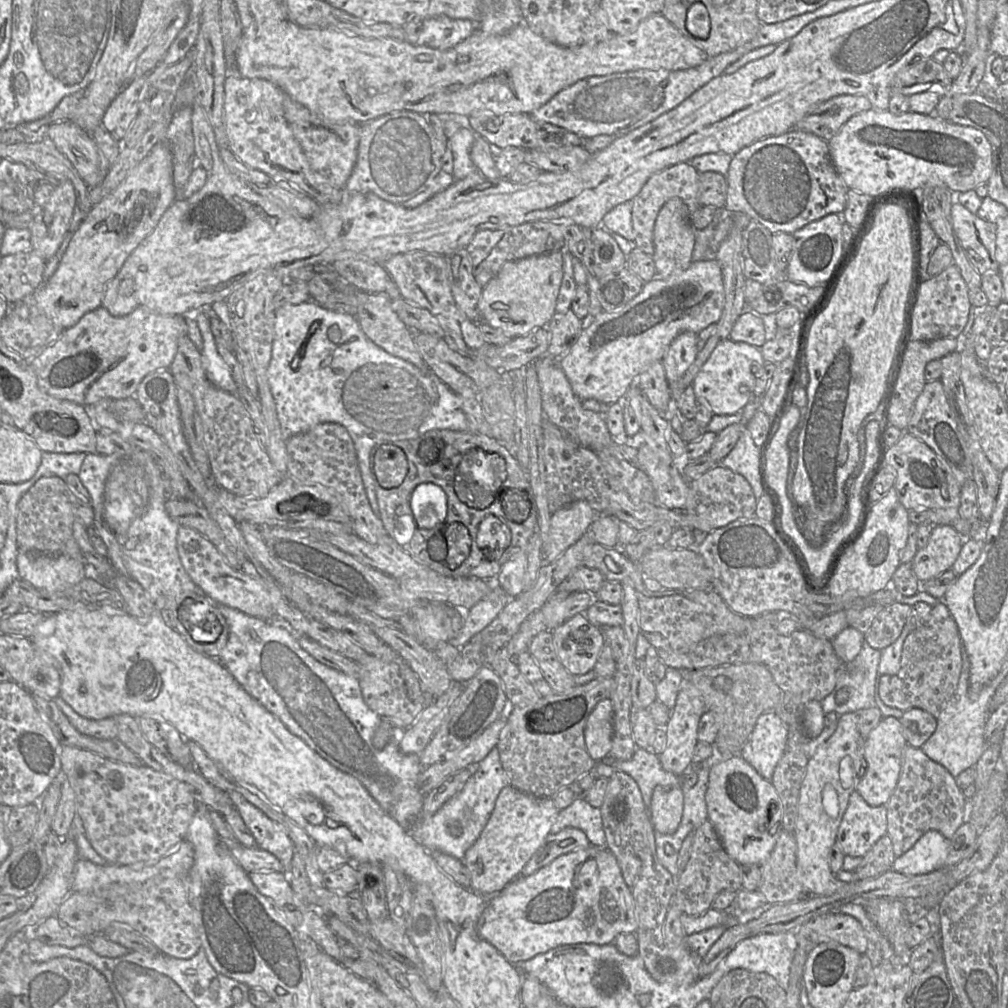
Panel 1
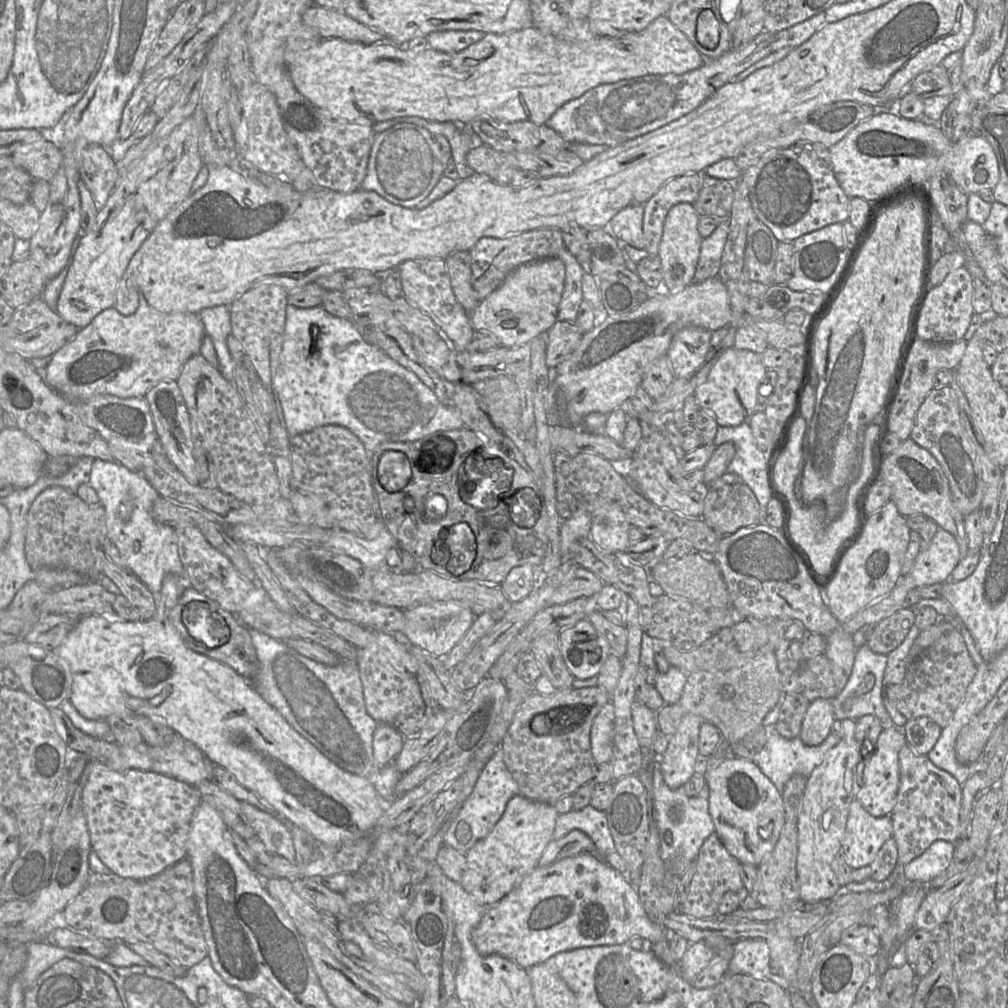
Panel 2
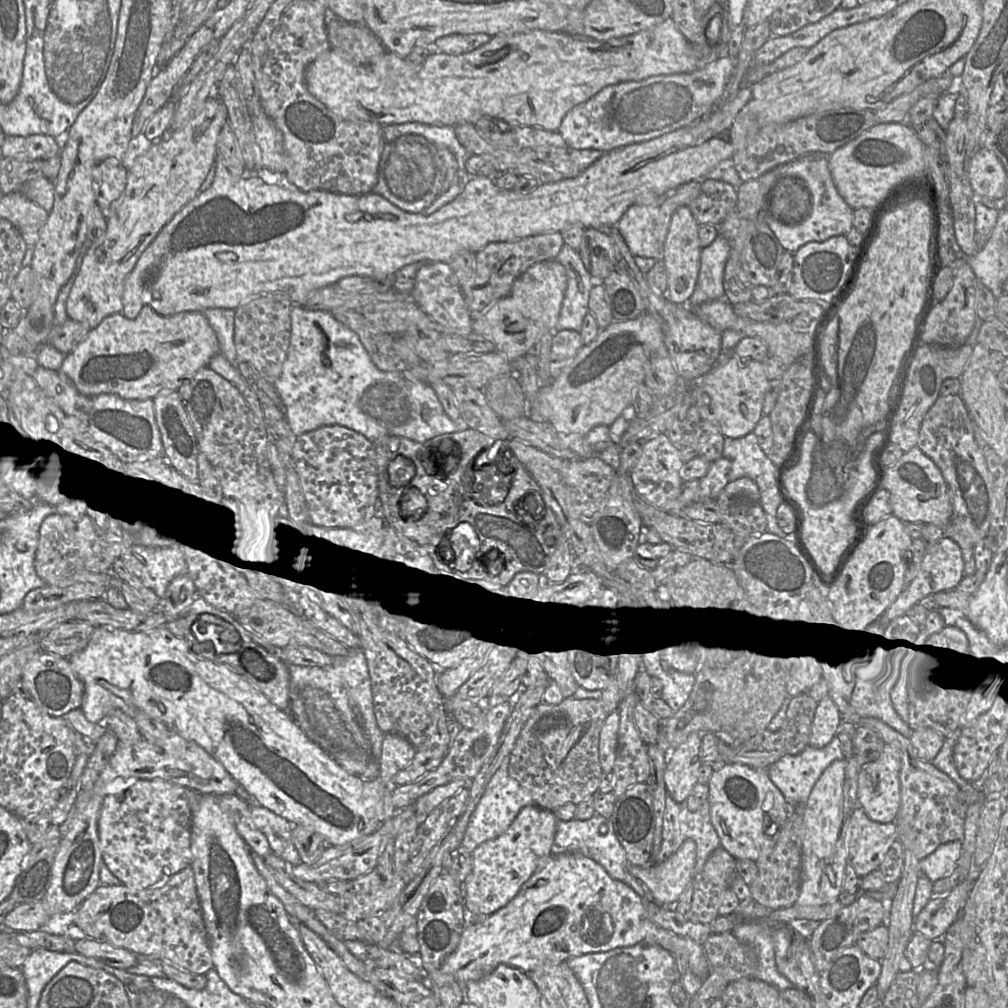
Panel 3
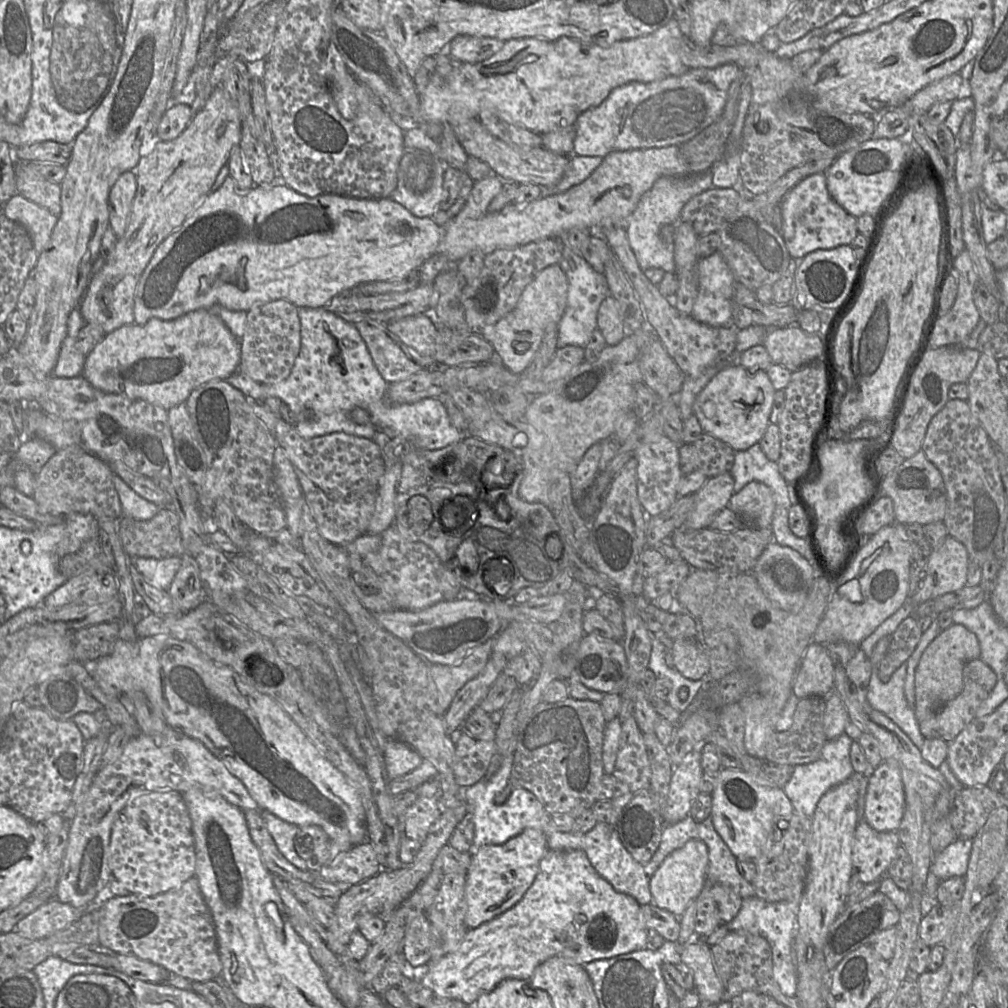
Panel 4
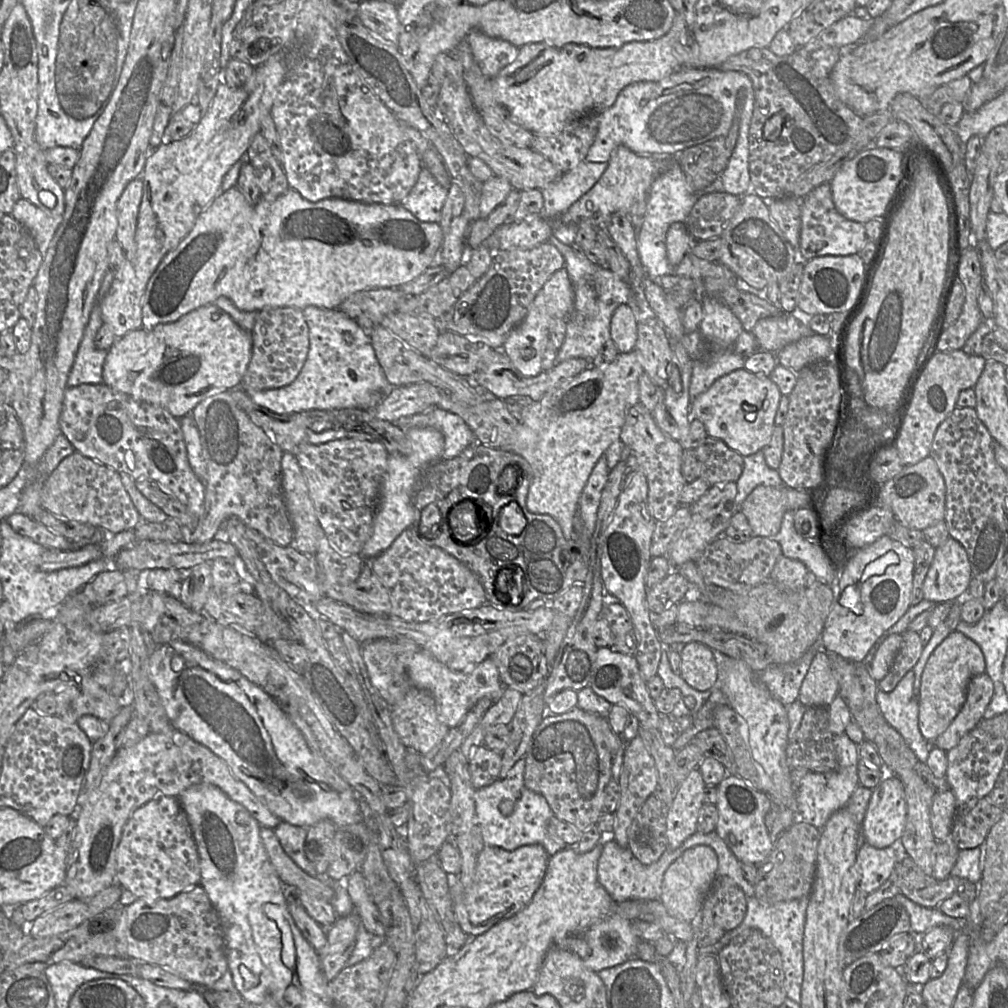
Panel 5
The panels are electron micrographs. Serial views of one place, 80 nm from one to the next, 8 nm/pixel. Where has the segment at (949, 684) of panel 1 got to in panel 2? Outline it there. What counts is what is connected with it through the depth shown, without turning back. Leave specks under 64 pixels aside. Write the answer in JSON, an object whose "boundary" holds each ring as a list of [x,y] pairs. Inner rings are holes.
{"boundary":[[[955,628],[942,634],[909,664],[907,657],[907,670],[903,682],[885,687],[884,695],[906,719],[928,717],[942,729],[947,726],[963,701],[976,672],[977,667],[969,654],[964,638]]]}

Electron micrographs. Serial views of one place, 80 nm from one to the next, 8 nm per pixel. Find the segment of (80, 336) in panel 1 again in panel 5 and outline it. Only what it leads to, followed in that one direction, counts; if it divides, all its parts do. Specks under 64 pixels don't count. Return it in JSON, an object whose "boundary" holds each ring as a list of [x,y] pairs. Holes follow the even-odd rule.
{"boundary":[[[215,303],[201,306],[188,314],[181,317],[179,320],[159,324],[151,330],[146,330],[143,327],[132,330],[120,338],[116,338],[110,348],[107,350],[107,355],[103,365],[103,383],[107,386],[120,391],[135,400],[152,403],[169,411],[173,416],[180,419],[186,415],[190,415],[195,406],[206,397],[224,390],[233,390],[241,388],[243,377],[246,373],[247,367],[252,355],[252,336],[251,332],[245,331],[232,319],[232,317],[217,307]]]}

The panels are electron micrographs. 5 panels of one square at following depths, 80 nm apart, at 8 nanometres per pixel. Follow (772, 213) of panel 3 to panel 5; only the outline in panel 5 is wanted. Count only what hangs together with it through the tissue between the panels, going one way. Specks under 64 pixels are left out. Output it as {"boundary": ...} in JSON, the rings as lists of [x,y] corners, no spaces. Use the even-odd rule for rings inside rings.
{"boundary":[[[823,183],[801,199],[801,233],[799,258],[810,260],[820,256],[850,256],[859,252],[870,241],[864,224],[845,218],[836,209],[830,183]]]}

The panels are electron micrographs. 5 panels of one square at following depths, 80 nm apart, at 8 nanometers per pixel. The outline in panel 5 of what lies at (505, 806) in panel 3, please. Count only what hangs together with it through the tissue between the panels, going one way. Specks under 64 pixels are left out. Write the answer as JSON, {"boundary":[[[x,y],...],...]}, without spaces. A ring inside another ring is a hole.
{"boundary":[[[519,759],[509,770],[506,778],[499,778],[488,786],[476,789],[474,798],[477,825],[485,846],[500,847],[511,851],[525,845],[539,844],[549,856],[552,856],[565,849],[566,845],[558,846],[550,837],[548,825],[554,813],[542,795],[525,786],[524,771],[525,760]],[[505,800],[514,802],[513,812],[509,816],[503,815],[499,809],[501,802]]]}

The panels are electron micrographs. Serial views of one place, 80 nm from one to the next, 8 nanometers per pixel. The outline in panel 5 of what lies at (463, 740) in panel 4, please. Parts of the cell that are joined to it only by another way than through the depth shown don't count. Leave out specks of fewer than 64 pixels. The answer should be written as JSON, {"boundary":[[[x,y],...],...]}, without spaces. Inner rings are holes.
{"boundary":[[[486,746],[478,747],[473,757],[468,760],[471,782],[476,789],[488,786],[498,780],[501,768],[501,754]]]}

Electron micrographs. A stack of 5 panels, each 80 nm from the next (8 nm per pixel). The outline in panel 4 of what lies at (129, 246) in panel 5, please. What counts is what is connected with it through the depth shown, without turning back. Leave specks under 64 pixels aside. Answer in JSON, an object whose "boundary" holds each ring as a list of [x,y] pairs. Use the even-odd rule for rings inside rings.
{"boundary":[[[132,171],[122,173],[110,189],[109,227],[117,238],[125,233],[136,190],[136,176]]]}

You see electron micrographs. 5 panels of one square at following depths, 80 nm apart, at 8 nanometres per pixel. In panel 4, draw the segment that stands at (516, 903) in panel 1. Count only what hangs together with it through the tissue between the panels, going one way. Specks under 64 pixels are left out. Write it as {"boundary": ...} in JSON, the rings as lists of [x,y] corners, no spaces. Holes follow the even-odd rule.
{"boundary":[[[549,850],[540,862],[534,882],[517,904],[479,927],[468,929],[455,951],[438,961],[429,962],[420,970],[421,976],[415,978],[436,996],[470,1006],[482,993],[493,990],[506,979],[529,981],[535,969],[553,956],[569,958],[584,966],[594,960],[647,948],[651,932],[645,927],[640,907],[633,897],[617,892],[600,876],[582,850]],[[705,940],[681,946],[681,960],[693,973],[695,990],[701,1000],[716,1005],[724,1000],[724,986],[716,973],[712,953]]]}

